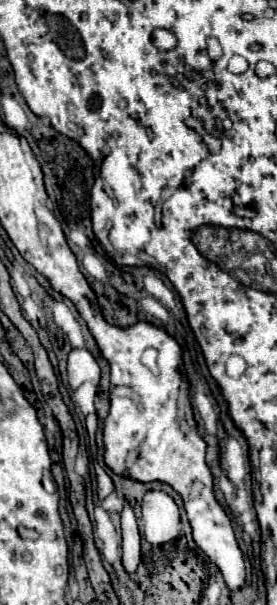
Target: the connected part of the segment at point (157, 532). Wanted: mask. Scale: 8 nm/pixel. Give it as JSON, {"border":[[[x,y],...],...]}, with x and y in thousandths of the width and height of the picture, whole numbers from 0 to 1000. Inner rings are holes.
{"border":[[[538,810],[516,823],[516,879],[545,899],[603,899],[646,883],[646,840],[603,813]]]}

